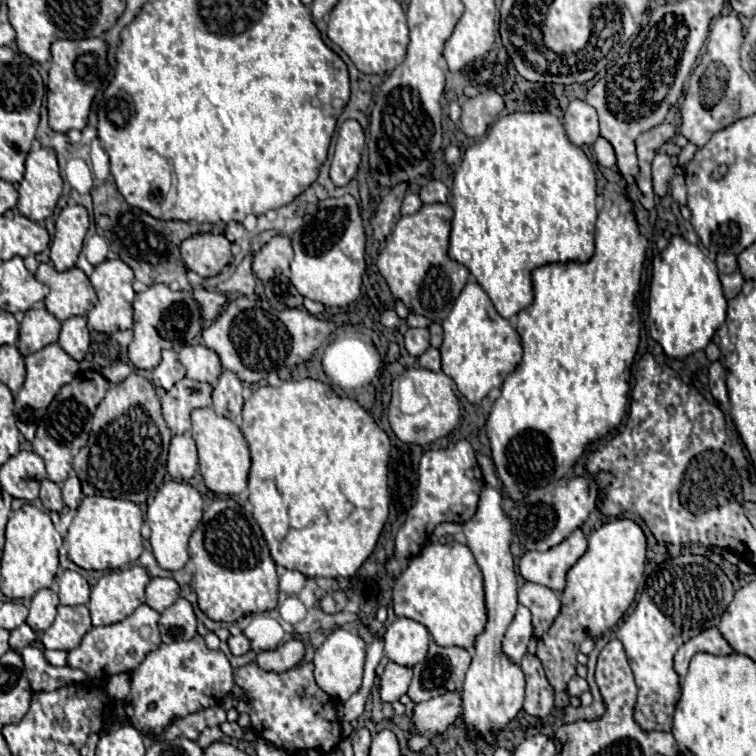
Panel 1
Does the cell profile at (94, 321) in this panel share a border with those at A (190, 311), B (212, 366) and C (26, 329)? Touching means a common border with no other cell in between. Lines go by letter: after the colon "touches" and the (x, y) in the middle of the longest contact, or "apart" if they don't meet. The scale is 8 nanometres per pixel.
A: touches (132, 311)
B: apart
C: apart

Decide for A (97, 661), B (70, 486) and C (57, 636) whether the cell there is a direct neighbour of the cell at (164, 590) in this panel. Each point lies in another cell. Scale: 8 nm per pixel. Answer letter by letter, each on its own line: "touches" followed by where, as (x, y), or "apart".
A: touches (152, 608)
B: apart
C: apart

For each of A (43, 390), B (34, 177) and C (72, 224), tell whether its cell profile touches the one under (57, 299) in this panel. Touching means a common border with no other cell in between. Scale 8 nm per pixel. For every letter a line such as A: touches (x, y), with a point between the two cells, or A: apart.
A: apart
B: apart
C: touches (59, 270)

